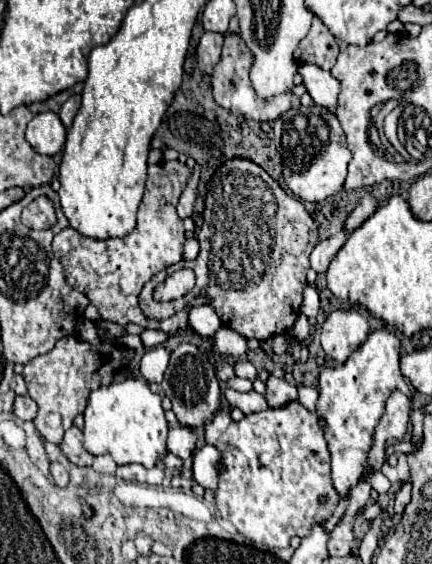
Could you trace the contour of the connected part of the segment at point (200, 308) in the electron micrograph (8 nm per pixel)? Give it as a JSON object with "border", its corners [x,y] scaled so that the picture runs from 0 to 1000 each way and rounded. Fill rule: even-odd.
{"border":[[[479,537],[442,544],[433,566],[438,566],[438,580],[447,580],[447,587],[470,598],[488,598],[512,580],[502,555]]]}

